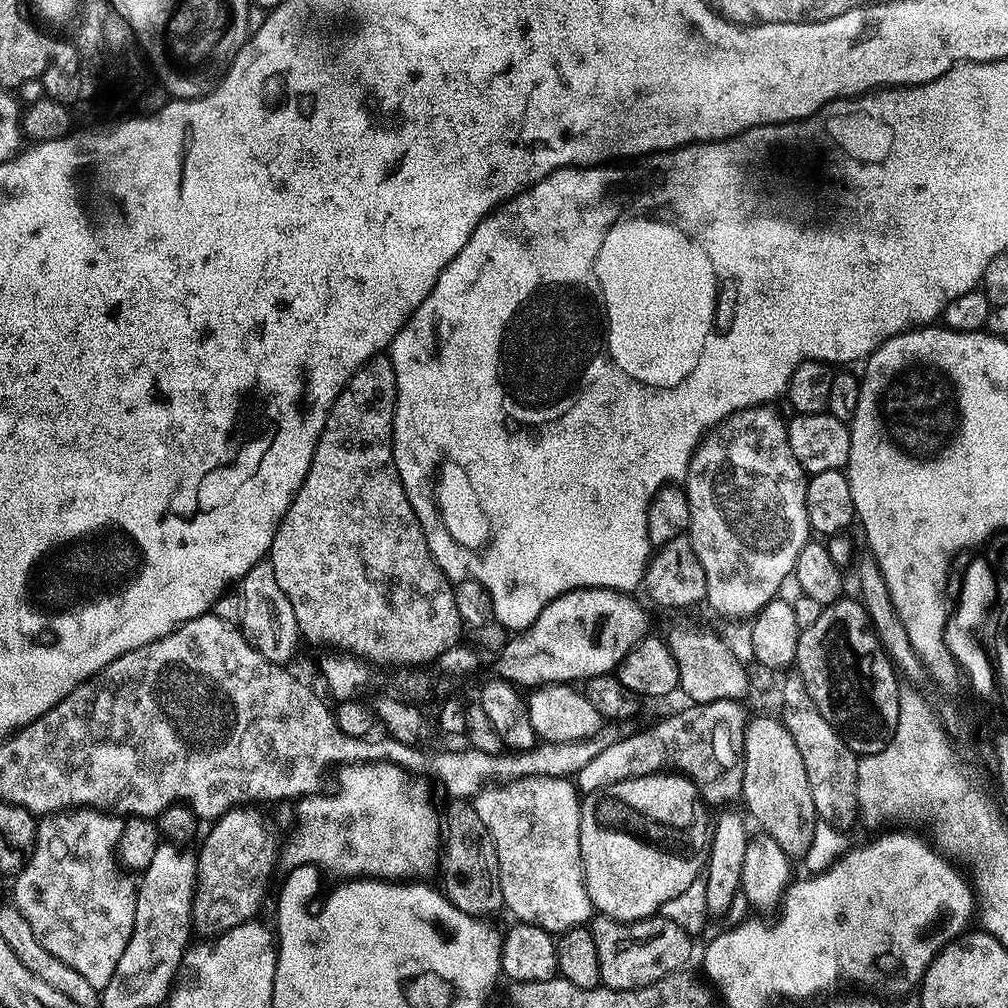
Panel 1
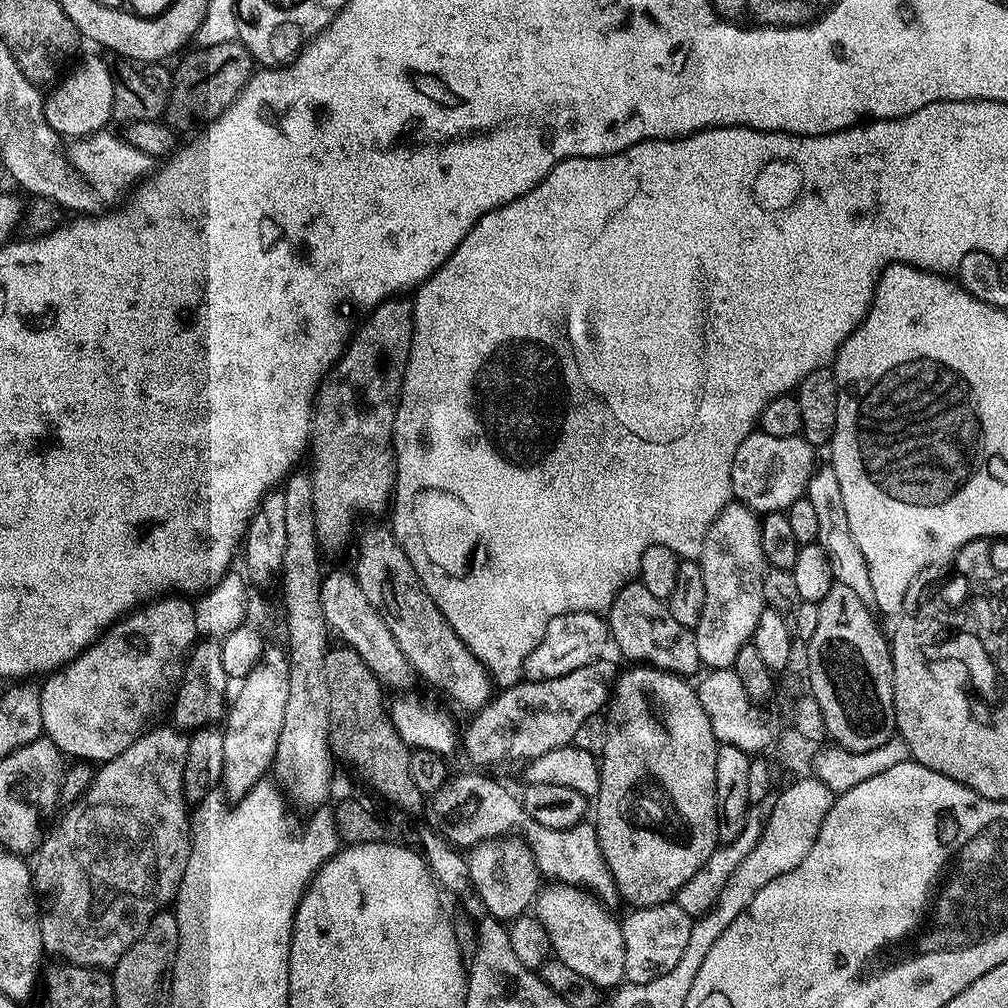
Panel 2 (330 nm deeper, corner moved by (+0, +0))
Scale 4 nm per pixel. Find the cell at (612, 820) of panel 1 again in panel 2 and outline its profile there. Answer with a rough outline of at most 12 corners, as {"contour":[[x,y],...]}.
{"contour":[[621,671],[594,827],[618,896],[667,904],[720,844],[687,679]]}

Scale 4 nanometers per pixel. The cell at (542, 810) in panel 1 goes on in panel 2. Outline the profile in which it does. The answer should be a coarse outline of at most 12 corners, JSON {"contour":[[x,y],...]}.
{"contour":[[588,890],[541,891],[555,959],[612,990],[626,946]]}

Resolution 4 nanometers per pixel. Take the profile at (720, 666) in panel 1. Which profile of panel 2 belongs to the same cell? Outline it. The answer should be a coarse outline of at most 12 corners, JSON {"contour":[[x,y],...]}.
{"contour":[[639,582],[606,613],[613,645],[640,666],[701,671],[695,631]]}

